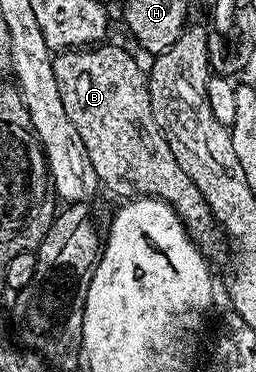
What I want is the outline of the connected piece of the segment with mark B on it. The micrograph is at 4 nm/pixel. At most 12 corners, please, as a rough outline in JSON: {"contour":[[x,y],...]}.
{"contour":[[119,45],[53,60],[100,182],[221,238],[157,127],[148,74]]}

